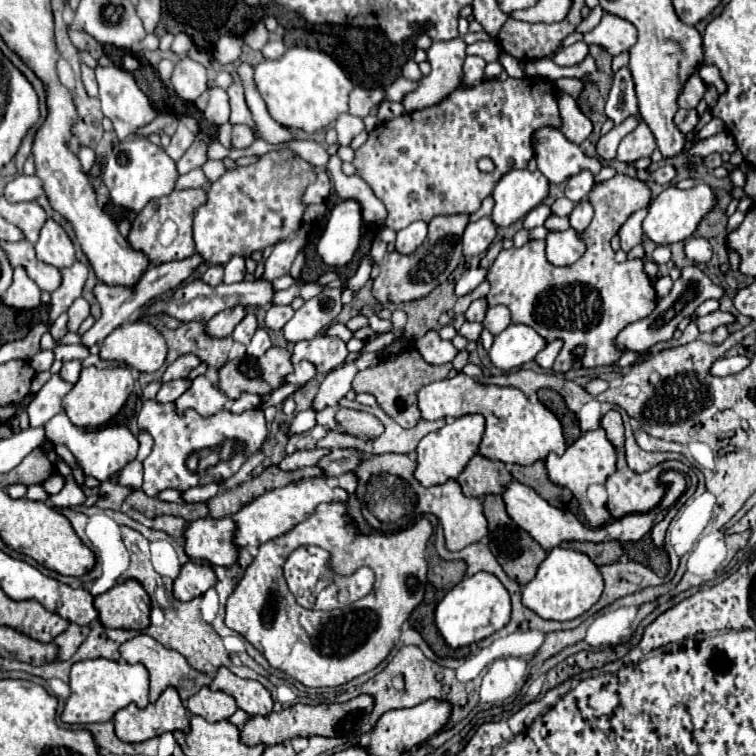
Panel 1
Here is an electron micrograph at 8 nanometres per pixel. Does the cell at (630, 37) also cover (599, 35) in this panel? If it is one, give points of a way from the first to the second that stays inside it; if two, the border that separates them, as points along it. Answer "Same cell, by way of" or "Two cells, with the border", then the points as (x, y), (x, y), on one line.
Same cell, by way of (615, 36)

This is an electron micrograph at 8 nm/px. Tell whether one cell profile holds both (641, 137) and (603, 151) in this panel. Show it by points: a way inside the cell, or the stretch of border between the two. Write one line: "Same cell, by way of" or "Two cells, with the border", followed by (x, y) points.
Two cells, with the border (616, 159), (617, 149), (620, 145), (620, 142), (625, 137), (627, 137), (629, 133), (632, 133), (632, 130), (635, 130), (638, 127), (639, 118)

